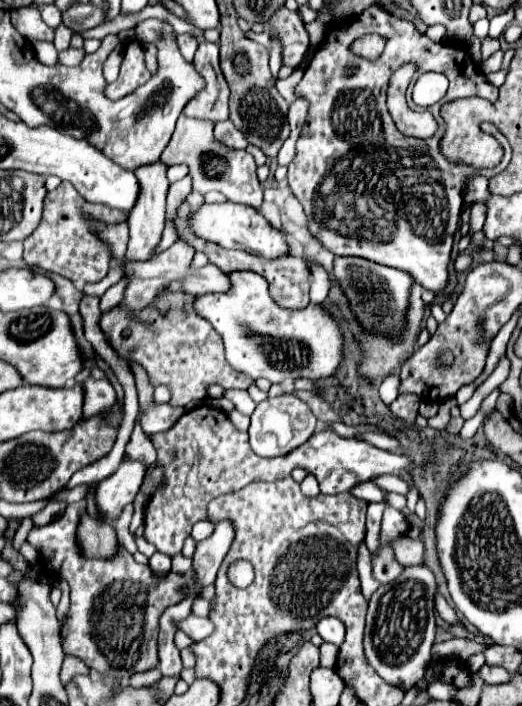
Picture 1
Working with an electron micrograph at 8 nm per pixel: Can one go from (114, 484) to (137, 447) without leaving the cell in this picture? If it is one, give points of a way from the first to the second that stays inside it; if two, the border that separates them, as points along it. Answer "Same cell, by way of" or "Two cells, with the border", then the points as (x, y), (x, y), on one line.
Two cells, with the border (125, 455), (128, 455), (132, 460), (144, 462), (144, 464), (146, 464), (146, 466), (149, 469)

